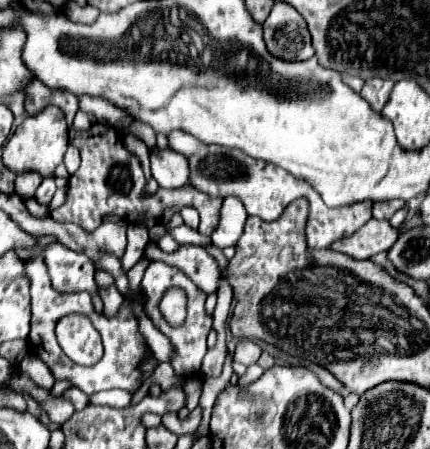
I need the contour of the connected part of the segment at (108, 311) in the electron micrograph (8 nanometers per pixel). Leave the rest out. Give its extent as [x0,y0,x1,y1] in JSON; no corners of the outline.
[100,287,124,317]

